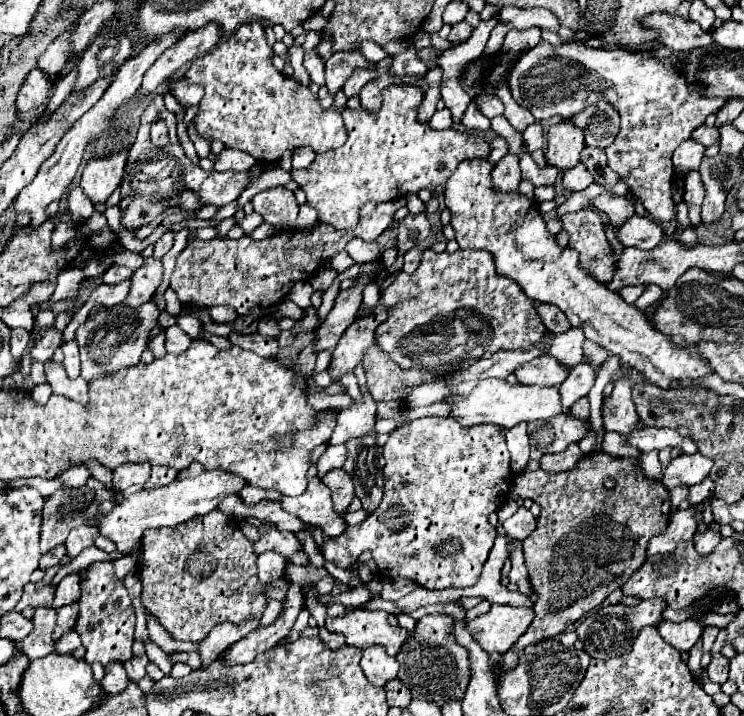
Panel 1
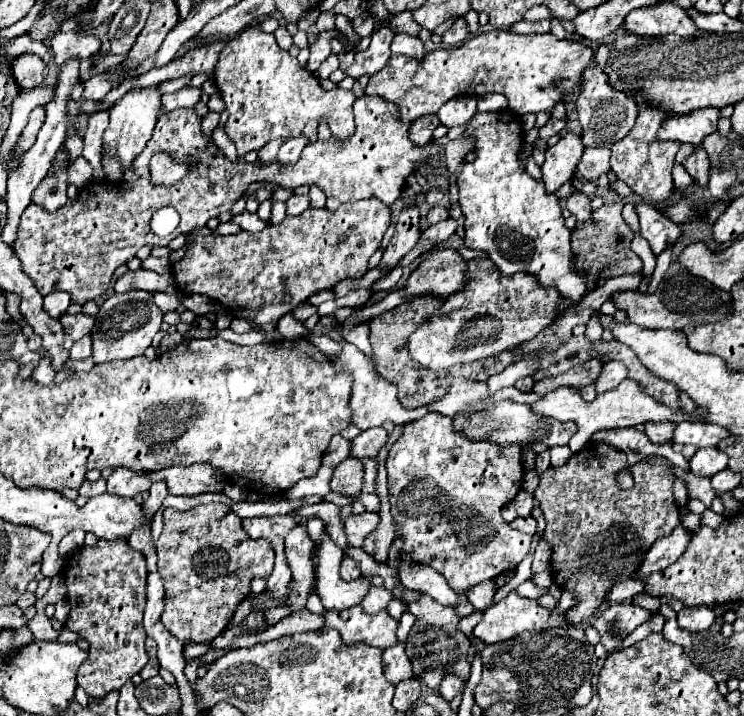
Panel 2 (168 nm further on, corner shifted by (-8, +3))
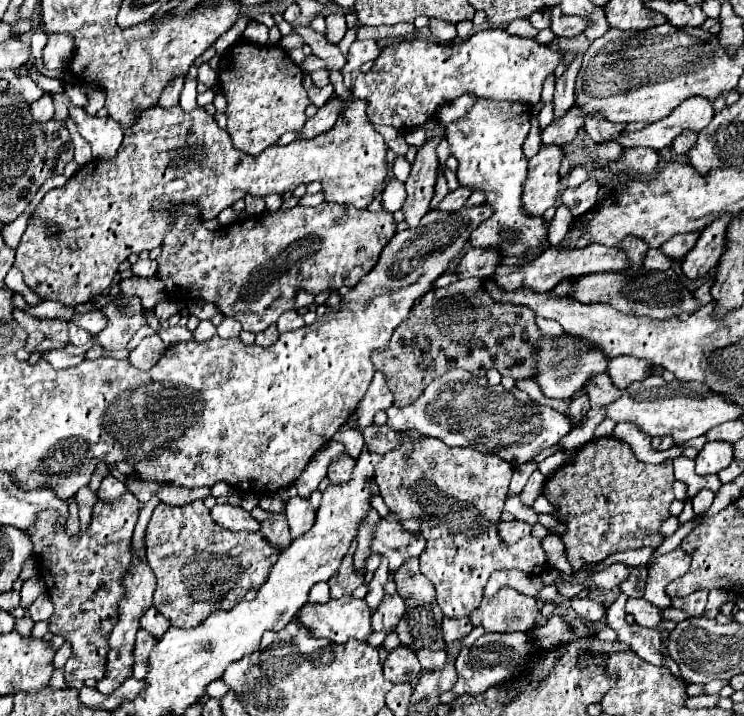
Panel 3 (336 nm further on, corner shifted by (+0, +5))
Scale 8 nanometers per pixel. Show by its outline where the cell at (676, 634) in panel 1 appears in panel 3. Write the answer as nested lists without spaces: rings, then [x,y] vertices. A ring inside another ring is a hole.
[[[705,590],[693,592],[693,594],[685,596],[685,598],[671,598],[673,608],[683,610],[683,612],[687,614],[687,618],[697,618],[697,616],[703,616],[705,602],[707,602],[707,592],[705,592]]]

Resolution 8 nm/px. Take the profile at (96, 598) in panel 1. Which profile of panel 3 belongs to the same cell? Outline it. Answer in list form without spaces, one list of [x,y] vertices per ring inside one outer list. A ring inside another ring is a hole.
[[[125,492],[121,498],[113,502],[97,502],[93,506],[93,518],[91,524],[85,532],[77,536],[67,536],[65,530],[55,530],[55,512],[53,510],[43,510],[37,516],[37,522],[33,528],[27,530],[27,534],[33,540],[33,554],[39,558],[39,572],[41,578],[47,586],[47,594],[55,606],[55,612],[51,616],[51,632],[61,634],[67,642],[73,646],[73,654],[67,660],[63,672],[65,680],[101,680],[105,676],[105,664],[107,664],[107,654],[109,654],[109,634],[113,630],[113,624],[117,624],[117,612],[119,612],[119,602],[123,600],[123,576],[125,572],[131,572],[131,534],[139,516],[139,500],[131,494]]]

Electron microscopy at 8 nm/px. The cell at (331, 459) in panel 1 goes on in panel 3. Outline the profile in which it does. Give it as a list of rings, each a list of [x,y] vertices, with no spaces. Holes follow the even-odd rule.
[[[371,424],[363,430],[363,438],[365,438],[365,448],[369,452],[377,452],[377,454],[385,454],[391,448],[397,446],[399,442],[399,432],[389,430],[387,426],[377,426]]]

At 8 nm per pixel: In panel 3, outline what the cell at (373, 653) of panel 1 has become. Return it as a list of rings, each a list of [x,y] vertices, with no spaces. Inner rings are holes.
[[[399,646],[391,650],[383,664],[383,676],[393,684],[415,680],[419,676],[419,670],[421,670],[421,664],[415,652],[409,650],[407,646]]]

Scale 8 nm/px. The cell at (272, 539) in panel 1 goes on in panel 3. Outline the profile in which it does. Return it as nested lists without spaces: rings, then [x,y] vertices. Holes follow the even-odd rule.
[[[217,504],[215,508],[211,508],[213,520],[217,524],[221,524],[223,528],[229,530],[245,530],[245,532],[259,532],[261,530],[261,522],[253,518],[251,512],[243,510],[241,506],[233,506],[233,504]]]

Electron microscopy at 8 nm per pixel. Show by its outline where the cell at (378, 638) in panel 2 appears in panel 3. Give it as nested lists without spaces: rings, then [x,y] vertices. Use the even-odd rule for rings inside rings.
[[[349,594],[339,600],[329,600],[327,604],[307,602],[297,618],[313,636],[327,638],[337,644],[345,644],[349,638],[367,642],[373,634],[369,606],[365,600],[357,600]]]

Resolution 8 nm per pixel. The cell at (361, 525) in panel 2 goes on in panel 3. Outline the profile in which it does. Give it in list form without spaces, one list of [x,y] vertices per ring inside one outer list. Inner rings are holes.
[[[381,518],[373,528],[371,550],[383,554],[389,560],[389,570],[397,570],[405,560],[419,556],[425,548],[425,540],[419,532],[407,532],[401,528],[401,522]]]

